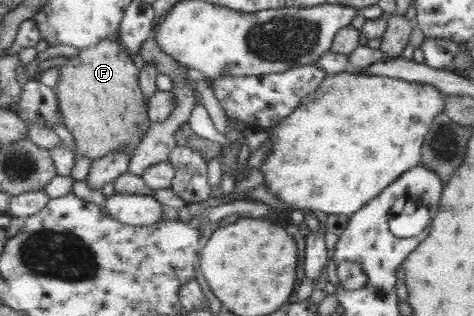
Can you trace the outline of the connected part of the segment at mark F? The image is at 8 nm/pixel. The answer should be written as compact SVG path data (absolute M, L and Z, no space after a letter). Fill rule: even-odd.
M121 37L106 39L94 48L79 50L79 54L70 56L69 63L61 67L62 80L56 88L65 126L75 137L78 150L94 161L121 150L130 150L132 157L154 123L146 106L141 69L128 54L127 47L122 46L121 40Z

